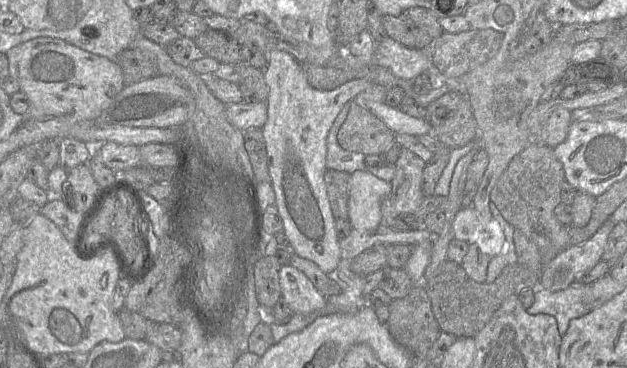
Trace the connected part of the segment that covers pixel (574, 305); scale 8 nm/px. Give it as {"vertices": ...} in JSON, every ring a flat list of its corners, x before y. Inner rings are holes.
{"vertices":[[573,282,559,291,537,288,534,303,526,312,530,315,543,313,554,316,562,337,572,319,582,317,592,310,589,308,589,288,590,285,580,282]]}

